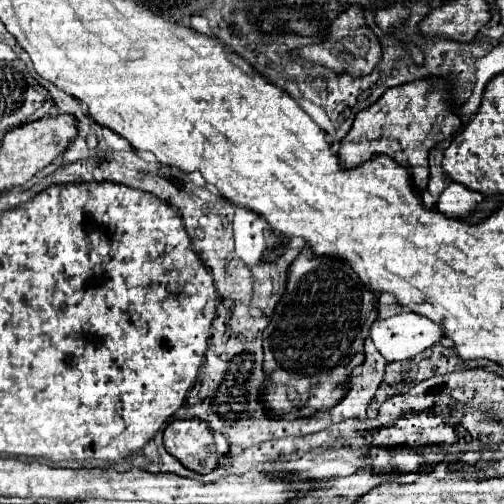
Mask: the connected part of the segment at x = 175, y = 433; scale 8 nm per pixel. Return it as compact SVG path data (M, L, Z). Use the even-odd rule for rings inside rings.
M173 420L163 432L165 450L185 468L207 474L217 468L213 434L203 420Z

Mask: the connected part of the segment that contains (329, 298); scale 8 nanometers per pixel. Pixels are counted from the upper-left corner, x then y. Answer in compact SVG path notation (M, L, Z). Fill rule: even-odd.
M301 250L293 260L287 274L287 288L281 296L275 314L263 332L263 372L269 380L269 386L263 388L265 408L279 418L309 418L319 410L333 408L343 394L347 394L347 384L353 374L353 368L363 364L365 350L363 342L369 336L371 324L377 320L379 294L365 288L355 270L339 258L333 256L315 256L311 250Z

